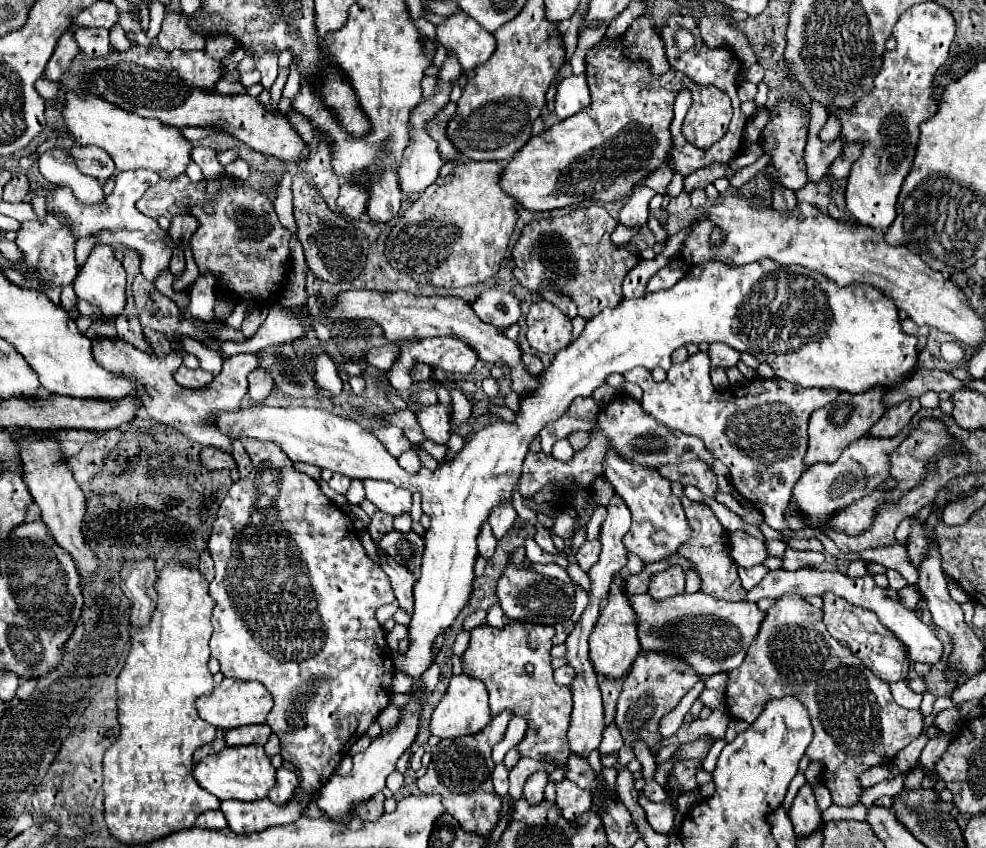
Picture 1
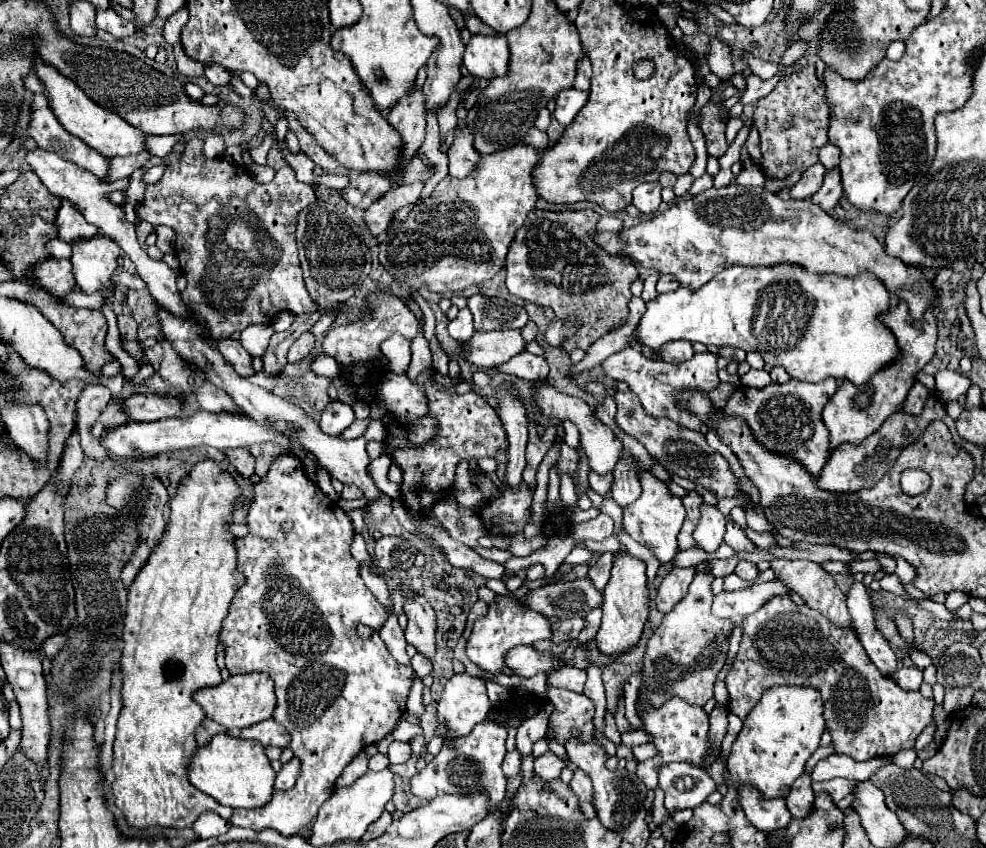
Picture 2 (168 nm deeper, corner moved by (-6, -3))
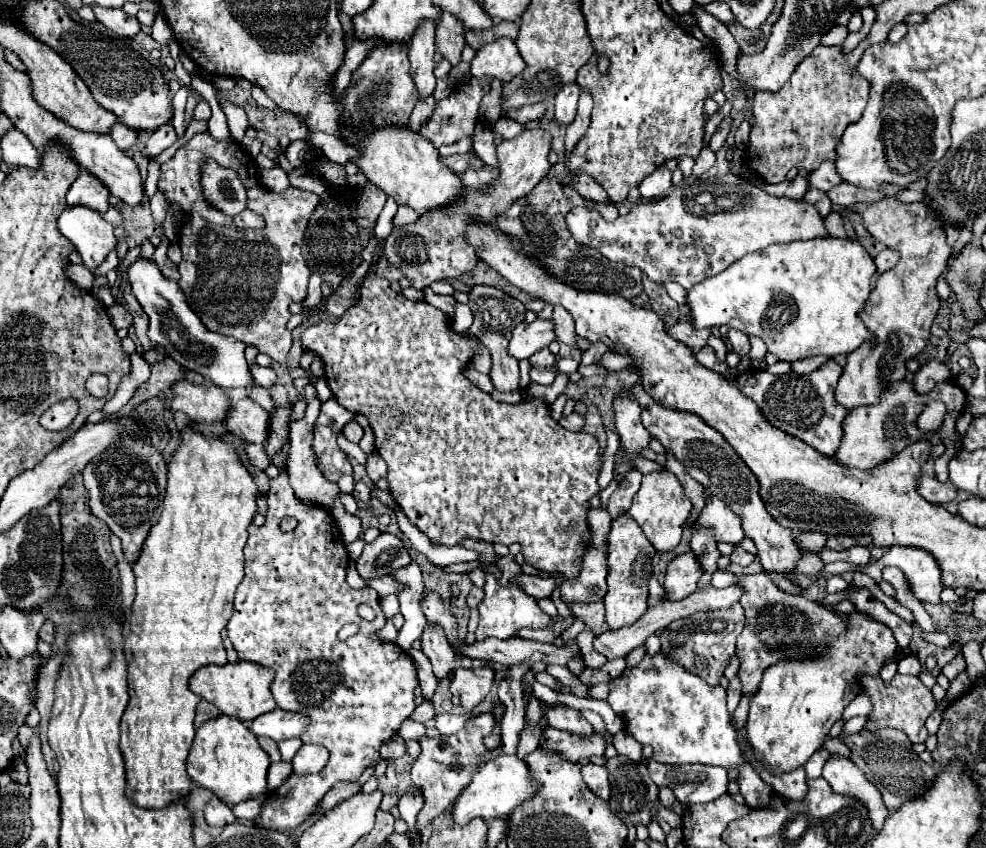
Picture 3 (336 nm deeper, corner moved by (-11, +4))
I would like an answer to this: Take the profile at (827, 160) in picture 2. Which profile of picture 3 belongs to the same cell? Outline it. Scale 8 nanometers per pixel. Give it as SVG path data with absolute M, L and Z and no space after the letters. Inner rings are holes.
M821 163L815 171L809 173L809 189L819 189L819 191L829 191L831 187L839 185L841 177L835 171L833 163Z

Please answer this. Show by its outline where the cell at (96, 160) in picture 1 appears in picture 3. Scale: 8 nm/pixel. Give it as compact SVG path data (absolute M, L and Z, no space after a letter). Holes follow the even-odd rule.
M165 123L161 125L147 141L147 147L145 147L145 155L147 157L153 157L153 155L159 155L163 149L167 149L169 145L173 145L177 141L177 133L173 129L173 123Z

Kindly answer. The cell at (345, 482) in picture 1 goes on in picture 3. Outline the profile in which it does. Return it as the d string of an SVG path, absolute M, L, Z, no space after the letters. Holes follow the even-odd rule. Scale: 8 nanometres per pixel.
M357 481L355 483L355 491L353 491L353 497L357 499L357 501L361 501L361 503L369 503L371 501L371 489L365 485L365 483L361 483L361 481Z

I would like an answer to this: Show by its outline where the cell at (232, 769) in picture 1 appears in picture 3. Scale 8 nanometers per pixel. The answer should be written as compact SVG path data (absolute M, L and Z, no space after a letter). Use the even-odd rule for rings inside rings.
M217 715L197 727L187 757L187 773L191 781L209 789L217 799L233 807L245 799L267 793L269 763L271 761L267 753L259 747L255 735L239 719Z

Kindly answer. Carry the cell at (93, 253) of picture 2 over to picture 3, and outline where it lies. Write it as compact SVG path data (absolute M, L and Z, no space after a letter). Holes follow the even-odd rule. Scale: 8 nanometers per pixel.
M85 205L65 207L57 219L57 229L77 247L89 271L95 271L117 245L113 225L99 211Z

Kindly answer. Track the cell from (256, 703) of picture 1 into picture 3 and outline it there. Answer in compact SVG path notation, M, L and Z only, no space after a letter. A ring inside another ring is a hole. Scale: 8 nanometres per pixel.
M233 661L233 663L227 663L223 667L207 665L207 667L201 667L191 677L189 689L195 695L199 695L201 699L213 703L221 713L233 715L241 721L249 721L249 719L255 719L255 717L269 713L277 707L277 703L269 691L273 675L275 675L273 671L269 671L267 667L253 663L253 661Z

